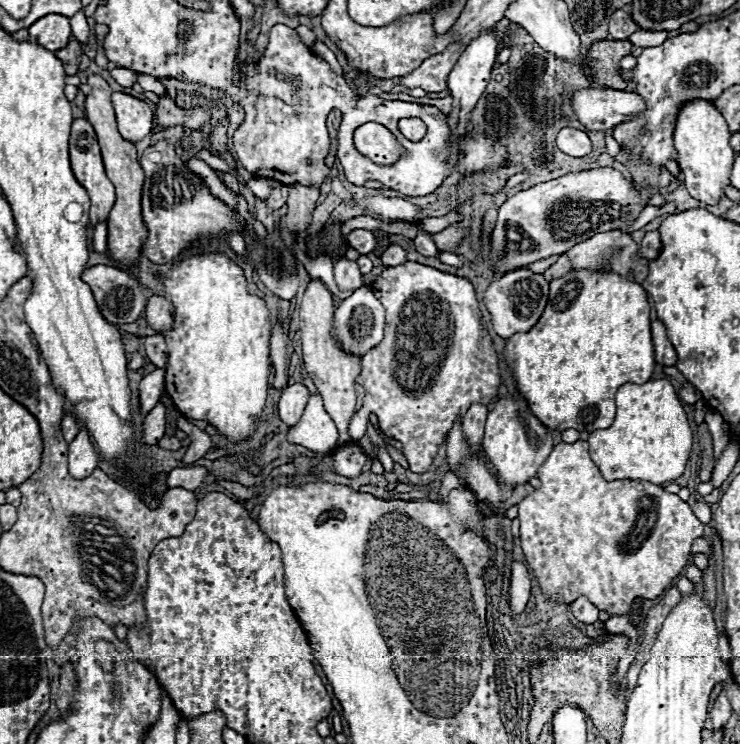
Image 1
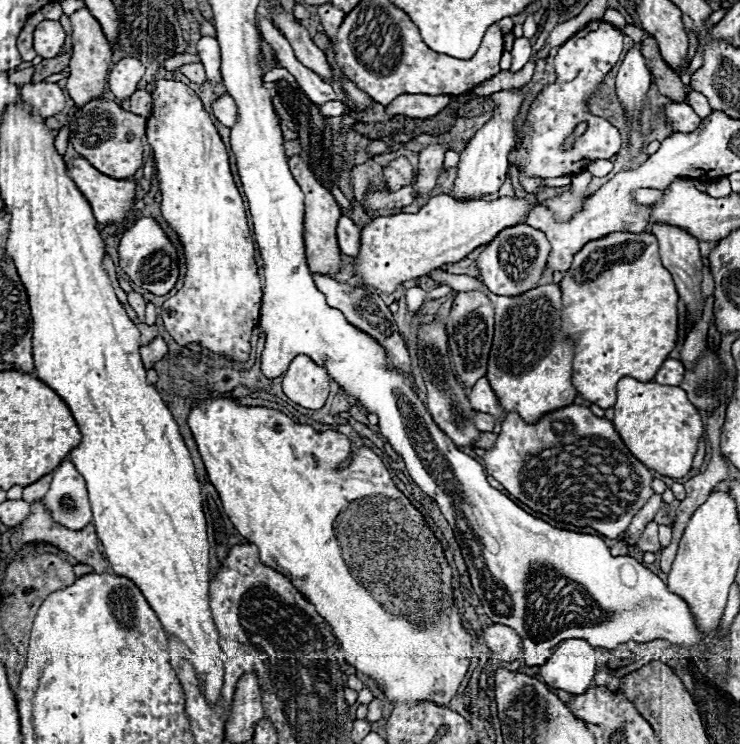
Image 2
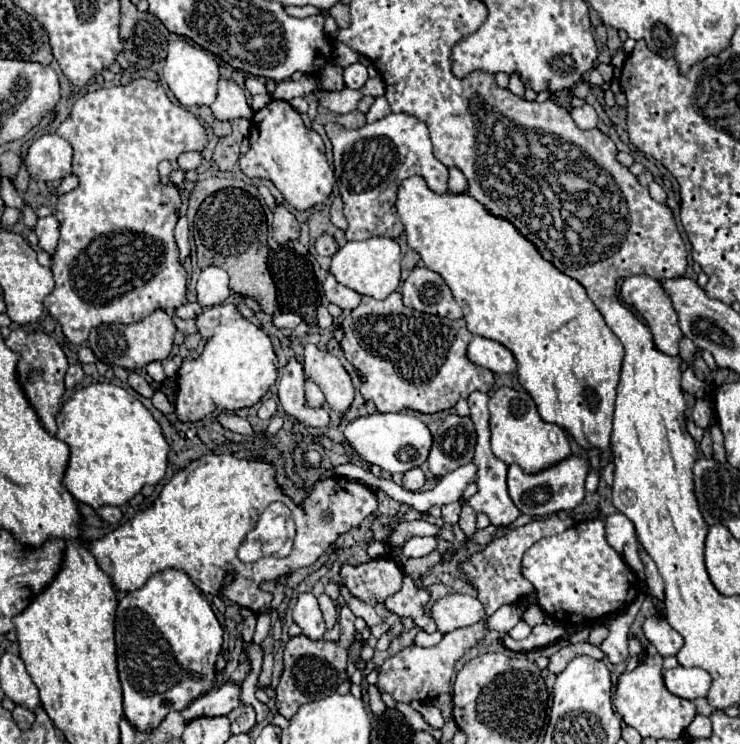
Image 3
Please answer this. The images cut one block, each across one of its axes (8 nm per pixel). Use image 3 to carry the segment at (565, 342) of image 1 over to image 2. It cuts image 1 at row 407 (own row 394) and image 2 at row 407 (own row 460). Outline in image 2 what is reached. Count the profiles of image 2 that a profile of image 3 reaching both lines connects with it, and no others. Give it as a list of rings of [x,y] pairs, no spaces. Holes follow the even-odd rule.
[[[614,232],[612,236],[604,236],[604,240],[592,240],[592,244],[586,244],[574,256],[572,268],[562,278],[560,288],[564,302],[562,330],[578,336],[572,384],[584,400],[606,410],[616,402],[616,384],[620,378],[632,376],[640,382],[650,382],[676,346],[678,292],[672,274],[660,262],[654,234],[640,232],[632,236],[632,232]]]

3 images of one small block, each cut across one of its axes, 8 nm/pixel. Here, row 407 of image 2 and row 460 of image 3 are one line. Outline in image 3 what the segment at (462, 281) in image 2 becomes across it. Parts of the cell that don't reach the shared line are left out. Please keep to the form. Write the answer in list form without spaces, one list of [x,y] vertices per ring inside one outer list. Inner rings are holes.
[[[498,388],[488,402],[490,408],[490,430],[492,430],[492,452],[506,464],[518,464],[524,474],[538,474],[546,468],[572,456],[572,448],[566,432],[548,424],[540,418],[534,400],[526,390]]]

